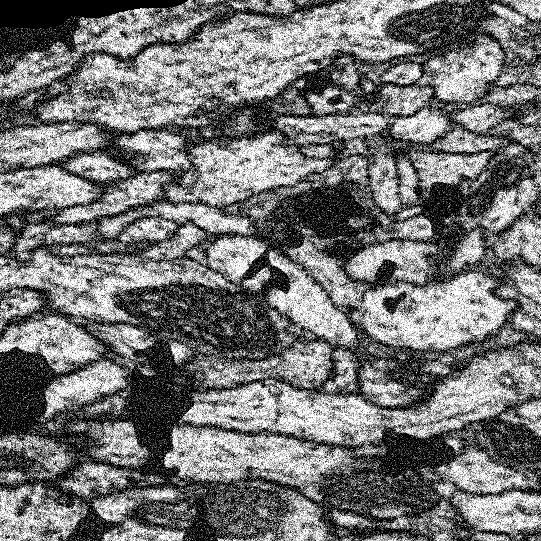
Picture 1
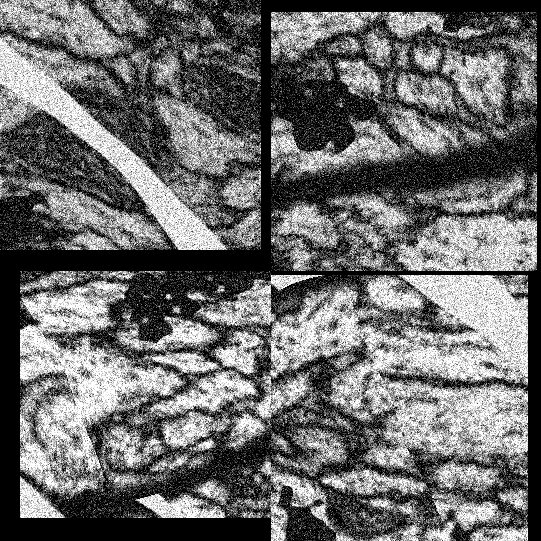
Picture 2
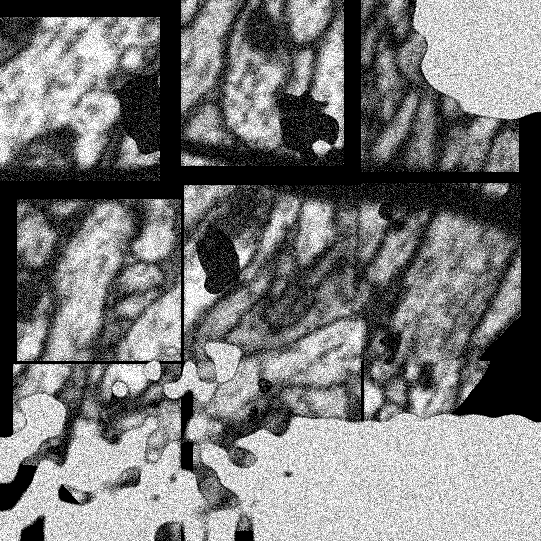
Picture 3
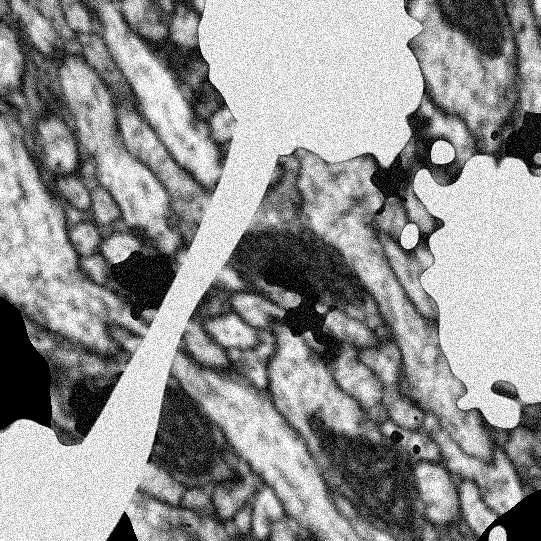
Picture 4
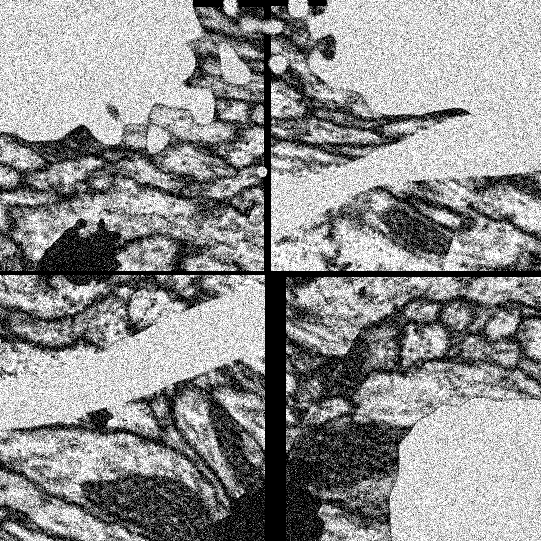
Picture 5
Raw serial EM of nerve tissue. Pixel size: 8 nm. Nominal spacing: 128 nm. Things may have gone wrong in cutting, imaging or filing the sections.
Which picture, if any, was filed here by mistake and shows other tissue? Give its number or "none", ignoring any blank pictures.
none

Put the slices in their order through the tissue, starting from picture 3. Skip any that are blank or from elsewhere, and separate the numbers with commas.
3, 1, 2, 5, 4

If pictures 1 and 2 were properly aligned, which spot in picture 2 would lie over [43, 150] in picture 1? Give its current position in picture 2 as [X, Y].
[78, 337]

